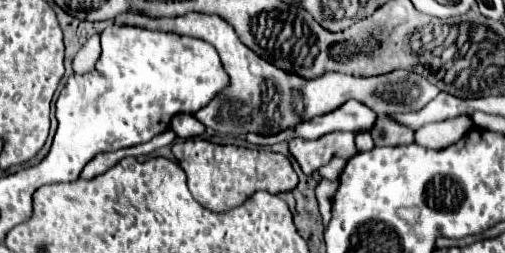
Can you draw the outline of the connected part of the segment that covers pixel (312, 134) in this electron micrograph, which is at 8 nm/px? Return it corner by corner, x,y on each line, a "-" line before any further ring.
350,100
340,108
336,108
336,112
328,112
324,116
316,116
314,120
300,122
290,130
284,130
272,136
248,133
246,139
256,146
270,146
270,144
276,144
282,140
294,140
294,138
316,140
334,130
358,132
360,128
368,128
368,124
374,124
374,120
376,120
376,112
372,108
368,108
366,104
360,104
358,100

